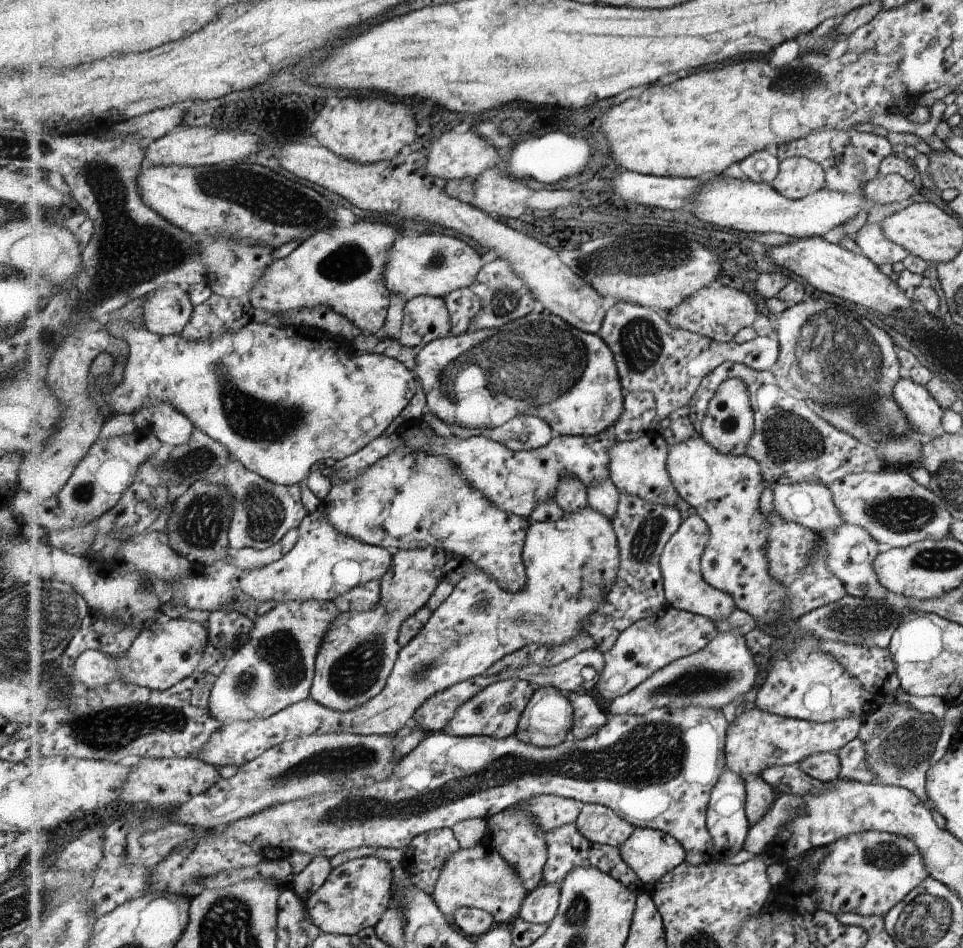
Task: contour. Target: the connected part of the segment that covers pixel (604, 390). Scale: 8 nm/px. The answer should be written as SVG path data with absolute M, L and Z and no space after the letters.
M543 310L497 328L485 328L432 340L416 356L414 371L421 381L429 414L451 426L495 428L511 418L531 415L542 418L561 435L597 436L614 427L624 411L625 396L615 357L609 345L595 333L585 332Z

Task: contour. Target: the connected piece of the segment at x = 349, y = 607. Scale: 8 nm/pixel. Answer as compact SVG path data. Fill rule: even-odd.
M369 581L345 592L334 600L340 612L367 612L377 608L380 603L379 581Z

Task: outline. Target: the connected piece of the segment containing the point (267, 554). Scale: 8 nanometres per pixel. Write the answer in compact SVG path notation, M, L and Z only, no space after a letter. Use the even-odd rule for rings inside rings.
M301 529L290 530L281 540L279 540L279 542L277 542L277 544L273 544L273 546L269 546L269 548L263 550L254 548L243 548L238 550L231 548L228 557L233 564L245 570L263 568L287 556L287 554L295 548L295 544L300 540L300 537Z

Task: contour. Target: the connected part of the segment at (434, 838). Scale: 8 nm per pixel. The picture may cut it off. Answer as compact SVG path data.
M452 828L429 831L411 841L401 864L410 872L413 883L433 897L441 871L460 849L461 843Z

